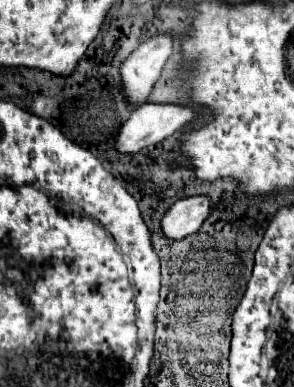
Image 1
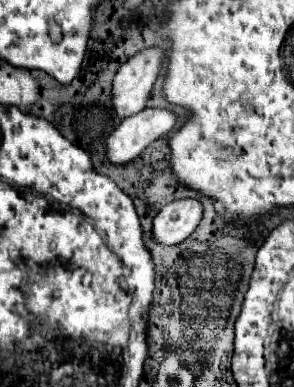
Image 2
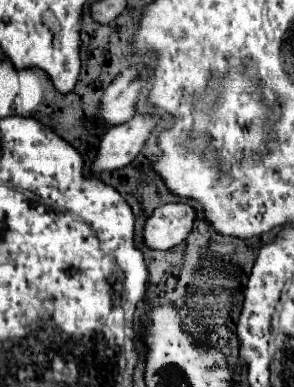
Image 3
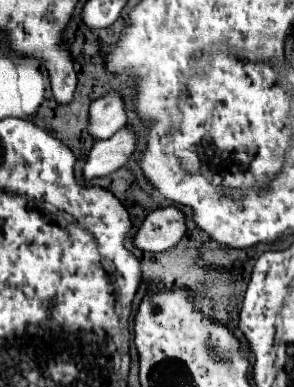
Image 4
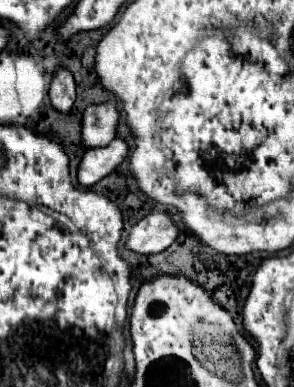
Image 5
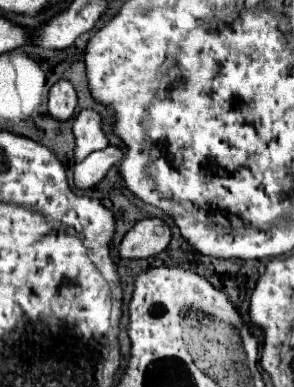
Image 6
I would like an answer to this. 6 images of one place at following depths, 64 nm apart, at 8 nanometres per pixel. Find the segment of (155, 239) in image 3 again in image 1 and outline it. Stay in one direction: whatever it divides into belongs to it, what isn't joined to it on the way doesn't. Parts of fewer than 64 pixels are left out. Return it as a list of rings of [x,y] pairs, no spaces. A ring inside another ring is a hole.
[[[204,196],[182,198],[174,202],[160,220],[162,234],[170,240],[182,240],[196,234],[202,222],[210,216],[210,200]]]

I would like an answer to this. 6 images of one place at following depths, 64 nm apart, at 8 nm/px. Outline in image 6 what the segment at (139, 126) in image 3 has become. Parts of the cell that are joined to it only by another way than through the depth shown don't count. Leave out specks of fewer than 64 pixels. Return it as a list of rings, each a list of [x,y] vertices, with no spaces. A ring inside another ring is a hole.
[[[108,146],[104,150],[92,152],[82,162],[76,164],[76,174],[72,176],[74,186],[80,190],[94,188],[120,158],[122,158],[122,150],[116,146]]]

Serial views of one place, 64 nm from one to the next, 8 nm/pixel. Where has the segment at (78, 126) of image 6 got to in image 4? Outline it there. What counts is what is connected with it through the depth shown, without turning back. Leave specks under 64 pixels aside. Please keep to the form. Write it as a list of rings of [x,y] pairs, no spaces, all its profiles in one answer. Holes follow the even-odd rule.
[[[110,92],[90,104],[90,122],[88,122],[88,134],[94,140],[106,140],[114,136],[116,130],[120,130],[126,124],[126,112],[122,96],[116,92]]]

